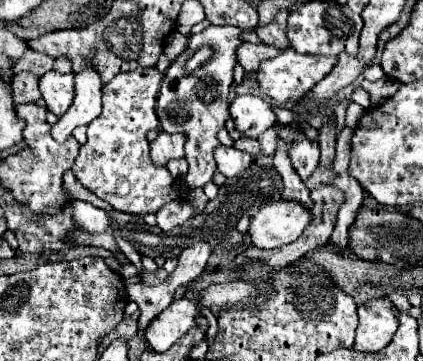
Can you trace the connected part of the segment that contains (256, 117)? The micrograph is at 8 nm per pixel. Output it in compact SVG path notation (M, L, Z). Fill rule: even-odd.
M238 95L230 105L230 115L242 137L256 139L260 133L276 125L272 107L254 95Z

